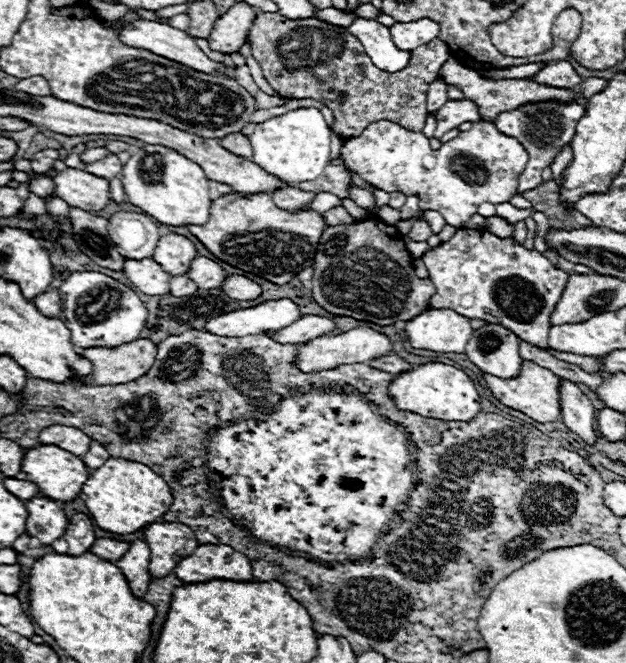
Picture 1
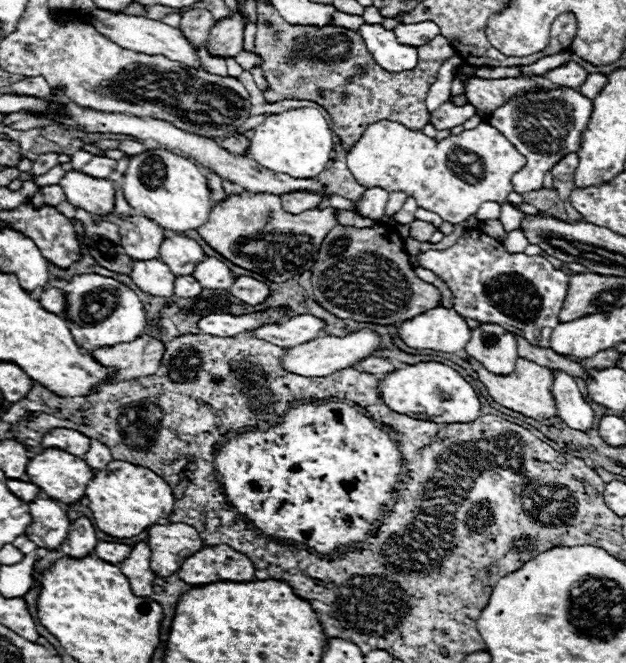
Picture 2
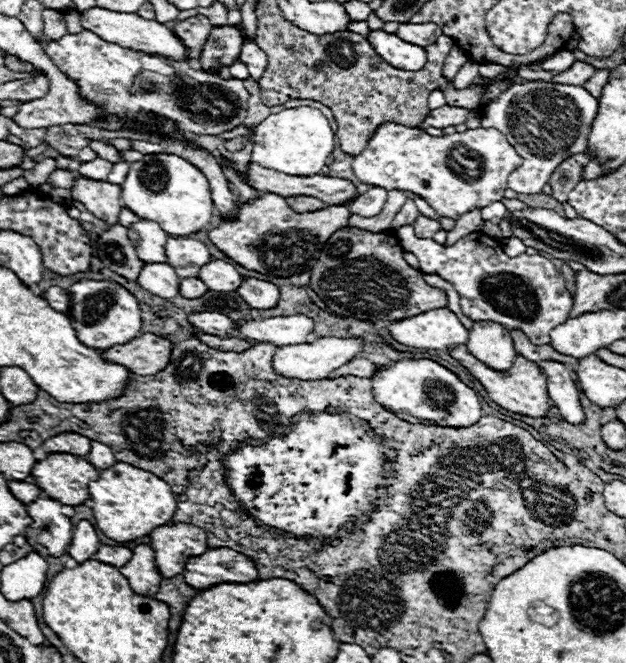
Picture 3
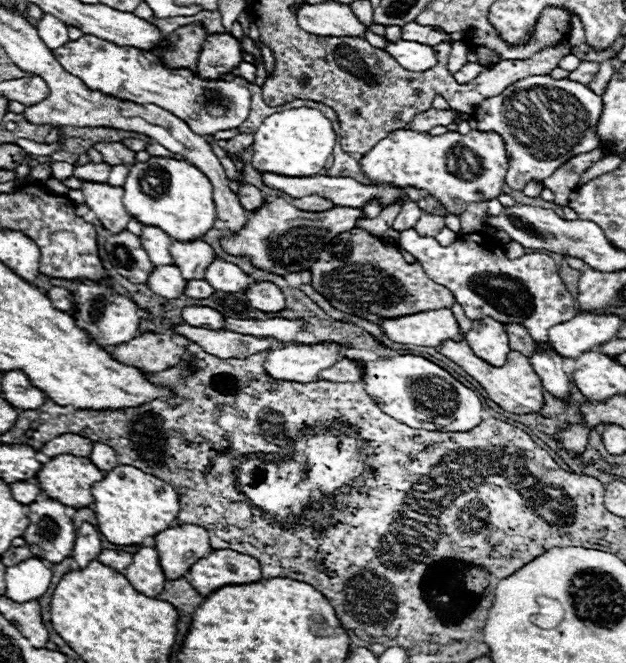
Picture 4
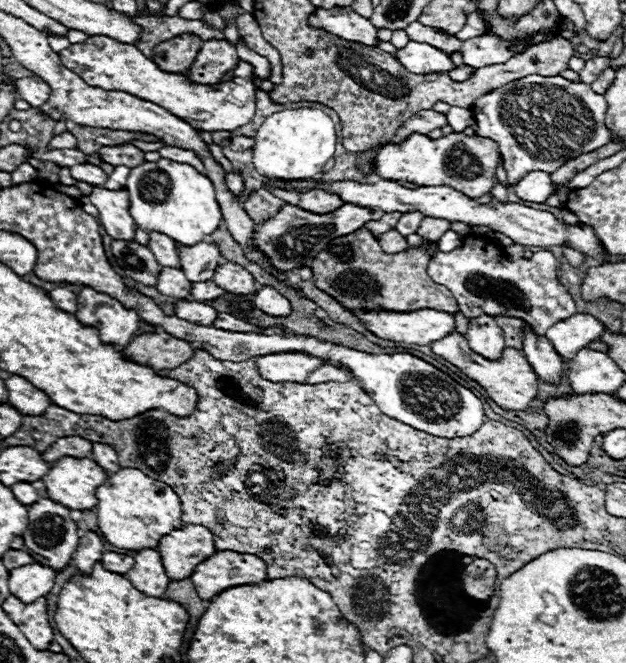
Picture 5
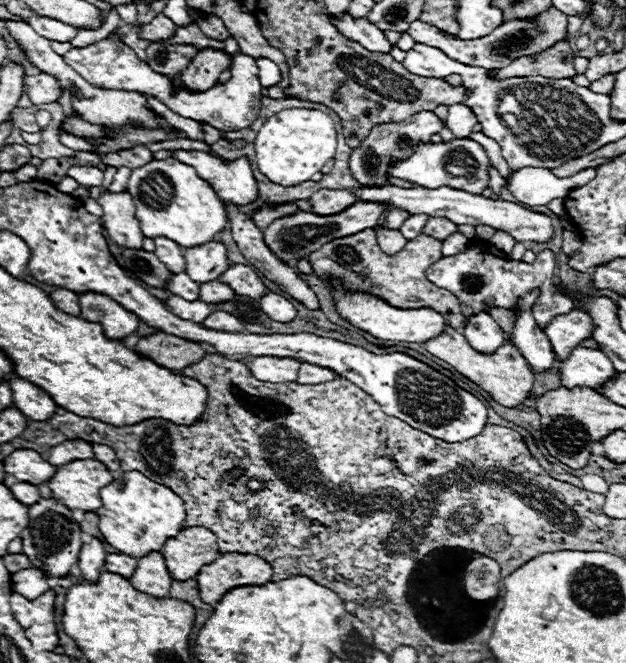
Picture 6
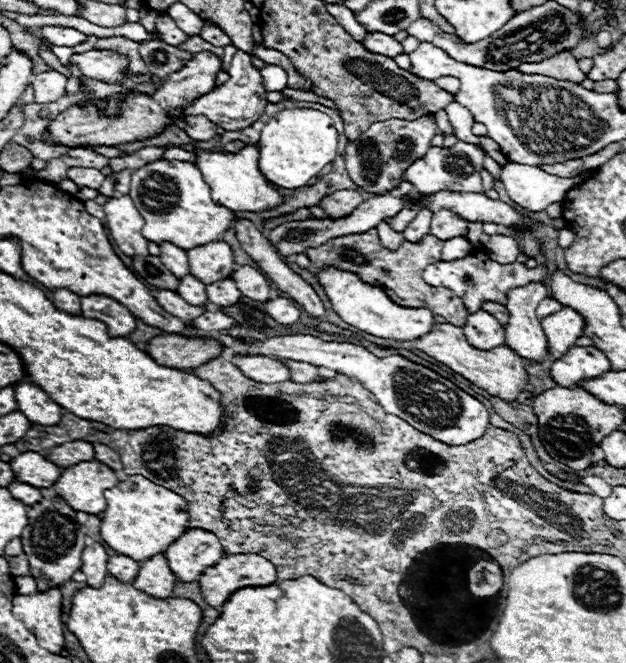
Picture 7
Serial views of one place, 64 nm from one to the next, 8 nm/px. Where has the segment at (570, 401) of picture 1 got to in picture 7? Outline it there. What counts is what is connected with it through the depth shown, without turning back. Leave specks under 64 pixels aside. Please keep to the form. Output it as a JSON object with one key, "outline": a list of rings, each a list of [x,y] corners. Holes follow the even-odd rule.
{"outline":[[[528,284],[508,292],[506,308],[510,312],[510,322],[504,328],[506,344],[532,362],[544,362],[550,358],[546,336],[536,318],[536,308],[544,296],[548,296],[548,288],[542,284]]]}

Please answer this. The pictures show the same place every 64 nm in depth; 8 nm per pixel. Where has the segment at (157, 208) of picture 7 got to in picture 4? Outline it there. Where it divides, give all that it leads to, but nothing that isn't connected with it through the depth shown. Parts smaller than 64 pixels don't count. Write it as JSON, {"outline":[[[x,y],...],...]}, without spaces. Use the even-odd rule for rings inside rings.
{"outline":[[[150,156],[146,162],[136,162],[130,166],[122,188],[122,202],[128,214],[146,226],[162,228],[174,240],[194,240],[214,226],[216,206],[212,200],[212,184],[196,166],[186,160]]]}

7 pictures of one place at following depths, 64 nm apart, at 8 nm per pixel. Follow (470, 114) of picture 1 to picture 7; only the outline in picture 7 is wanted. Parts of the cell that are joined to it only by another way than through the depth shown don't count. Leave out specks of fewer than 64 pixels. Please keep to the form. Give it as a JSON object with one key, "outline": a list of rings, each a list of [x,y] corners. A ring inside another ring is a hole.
{"outline":[[[432,114],[418,120],[386,120],[374,122],[358,140],[348,142],[346,170],[362,192],[382,194],[396,188],[402,180],[402,172],[420,156],[426,154],[432,138],[438,134],[438,126]]]}

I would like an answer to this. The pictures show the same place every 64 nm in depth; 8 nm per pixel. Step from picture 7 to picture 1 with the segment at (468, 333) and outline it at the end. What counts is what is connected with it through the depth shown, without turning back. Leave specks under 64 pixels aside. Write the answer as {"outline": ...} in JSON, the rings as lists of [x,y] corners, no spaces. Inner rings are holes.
{"outline":[[[486,324],[474,330],[466,346],[466,356],[486,374],[498,378],[516,378],[522,364],[518,340],[520,338],[504,326]]]}

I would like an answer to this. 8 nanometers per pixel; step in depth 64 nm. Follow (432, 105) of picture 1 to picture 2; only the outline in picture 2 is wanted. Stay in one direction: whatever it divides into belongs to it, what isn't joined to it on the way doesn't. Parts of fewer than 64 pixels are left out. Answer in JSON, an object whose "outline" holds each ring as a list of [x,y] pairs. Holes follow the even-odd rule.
{"outline":[[[456,54],[450,58],[450,64],[440,66],[440,70],[438,70],[438,78],[436,78],[436,82],[430,86],[428,96],[426,96],[426,108],[428,108],[428,112],[436,110],[440,104],[444,104],[444,102],[450,98],[452,70],[454,70],[456,66],[462,66],[462,58],[456,56]]]}

